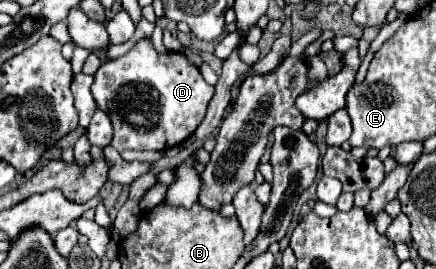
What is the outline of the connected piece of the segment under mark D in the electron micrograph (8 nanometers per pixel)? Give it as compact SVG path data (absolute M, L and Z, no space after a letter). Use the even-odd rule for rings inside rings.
M140 39L126 55L100 65L94 73L92 95L98 109L102 109L114 125L112 147L116 151L166 151L196 131L214 97L214 87L208 85L200 71L182 55L158 53L150 39Z

